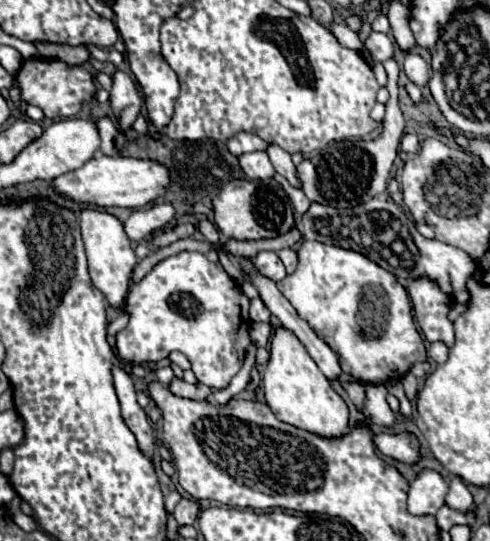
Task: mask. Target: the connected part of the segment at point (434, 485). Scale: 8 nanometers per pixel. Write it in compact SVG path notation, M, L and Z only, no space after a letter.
M423 469L409 489L409 511L413 515L435 515L445 505L449 483L435 471Z

